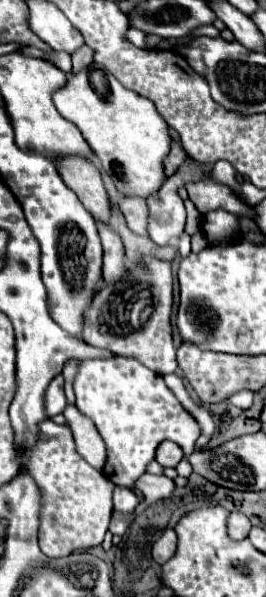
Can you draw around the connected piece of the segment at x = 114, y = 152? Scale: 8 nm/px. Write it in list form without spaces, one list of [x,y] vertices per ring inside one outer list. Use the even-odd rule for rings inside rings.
[[[88,68],[70,72],[66,84],[52,96],[58,112],[80,128],[82,136],[100,158],[102,168],[112,176],[116,188],[124,196],[148,198],[156,194],[166,178],[162,160],[166,152],[170,152],[172,138],[168,134],[168,124],[148,98],[124,88],[112,74],[108,74],[108,96],[96,94],[88,76]]]

